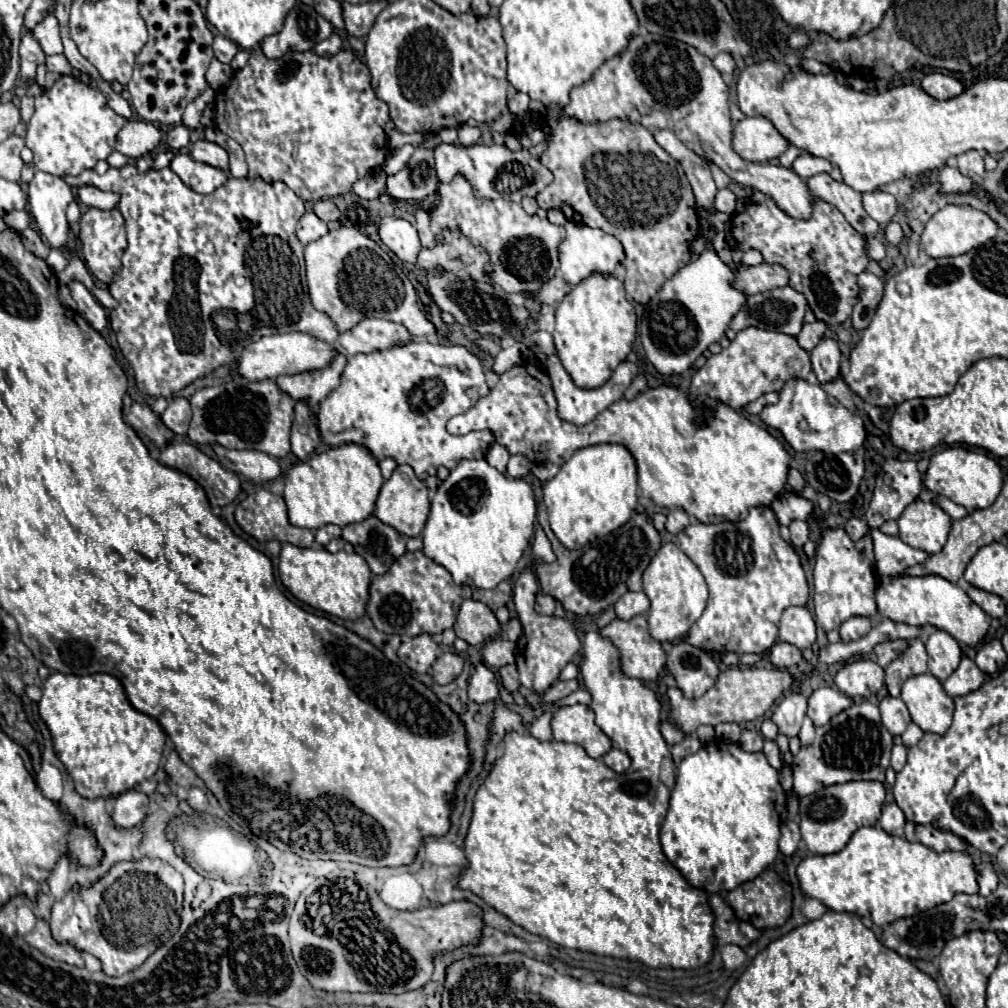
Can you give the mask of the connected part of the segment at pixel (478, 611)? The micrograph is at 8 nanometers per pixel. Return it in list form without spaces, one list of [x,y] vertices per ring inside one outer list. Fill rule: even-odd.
[[[466,599],[460,607],[454,631],[466,643],[482,645],[498,635],[504,635],[510,641],[518,641],[518,637],[522,635],[522,625],[518,619],[500,623],[488,605],[474,599]]]

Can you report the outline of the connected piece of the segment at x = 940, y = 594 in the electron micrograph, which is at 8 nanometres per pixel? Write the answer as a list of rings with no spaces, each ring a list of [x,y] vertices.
[[[878,575],[876,605],[878,605],[878,613],[888,617],[890,621],[920,625],[920,627],[936,627],[948,631],[954,639],[970,647],[976,647],[984,639],[990,627],[988,615],[980,607],[976,607],[972,599],[968,599],[966,591],[940,575],[924,575],[924,577]]]

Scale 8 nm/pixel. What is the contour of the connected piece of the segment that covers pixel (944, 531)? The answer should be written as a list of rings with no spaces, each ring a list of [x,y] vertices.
[[[922,499],[912,501],[900,515],[898,537],[926,553],[940,553],[946,545],[952,519],[934,503],[924,503]]]

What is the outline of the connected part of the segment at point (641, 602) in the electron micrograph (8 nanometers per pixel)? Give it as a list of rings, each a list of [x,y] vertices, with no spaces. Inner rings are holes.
[[[628,591],[614,603],[614,611],[620,619],[632,619],[634,615],[648,611],[648,597],[642,591]]]

